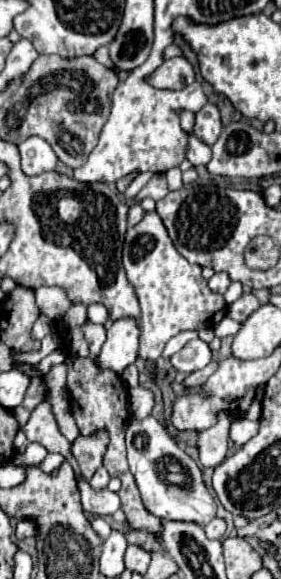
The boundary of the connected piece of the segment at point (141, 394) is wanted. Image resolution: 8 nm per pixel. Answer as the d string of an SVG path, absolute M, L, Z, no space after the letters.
M136 386L130 390L128 406L134 418L146 418L154 406L154 396L144 386Z

